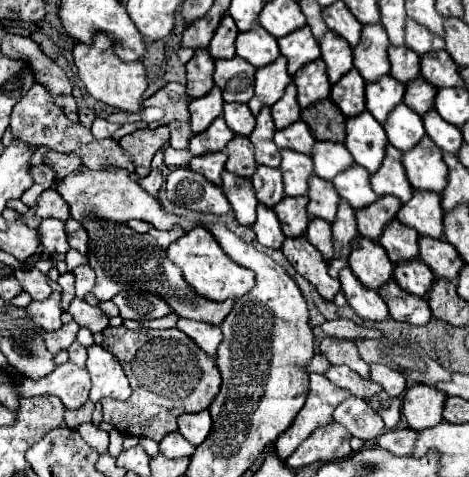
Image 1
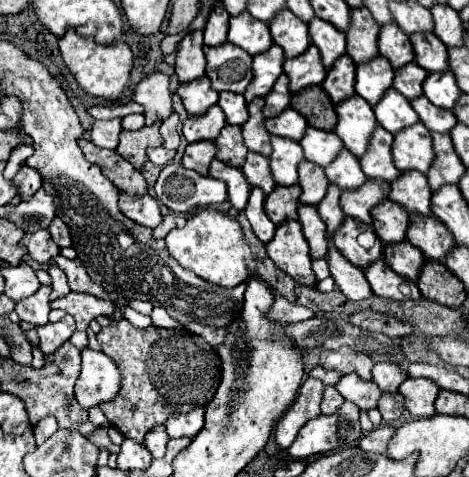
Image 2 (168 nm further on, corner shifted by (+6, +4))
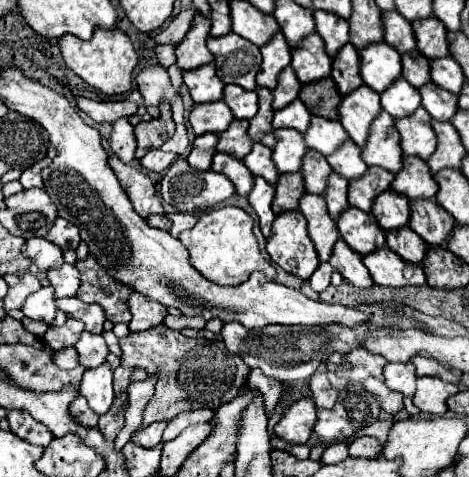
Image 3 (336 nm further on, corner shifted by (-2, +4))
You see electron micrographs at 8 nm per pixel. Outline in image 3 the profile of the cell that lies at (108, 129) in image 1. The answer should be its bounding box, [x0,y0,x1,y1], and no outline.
[110,118,136,164]

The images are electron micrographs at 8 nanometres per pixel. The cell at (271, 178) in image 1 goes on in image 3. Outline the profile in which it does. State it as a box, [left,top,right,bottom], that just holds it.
[242,144,278,184]

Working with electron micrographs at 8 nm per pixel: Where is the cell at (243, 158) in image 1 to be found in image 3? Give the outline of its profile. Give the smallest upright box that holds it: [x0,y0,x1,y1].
[216,120,252,160]

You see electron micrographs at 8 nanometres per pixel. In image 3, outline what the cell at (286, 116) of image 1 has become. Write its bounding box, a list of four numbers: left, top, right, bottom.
[272,66,300,112]

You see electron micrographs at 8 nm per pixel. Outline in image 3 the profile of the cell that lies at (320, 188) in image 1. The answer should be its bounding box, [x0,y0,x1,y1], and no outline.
[302,150,332,196]

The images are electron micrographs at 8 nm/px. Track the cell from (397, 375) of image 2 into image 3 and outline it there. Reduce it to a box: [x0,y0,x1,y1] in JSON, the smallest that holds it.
[384,362,416,396]

